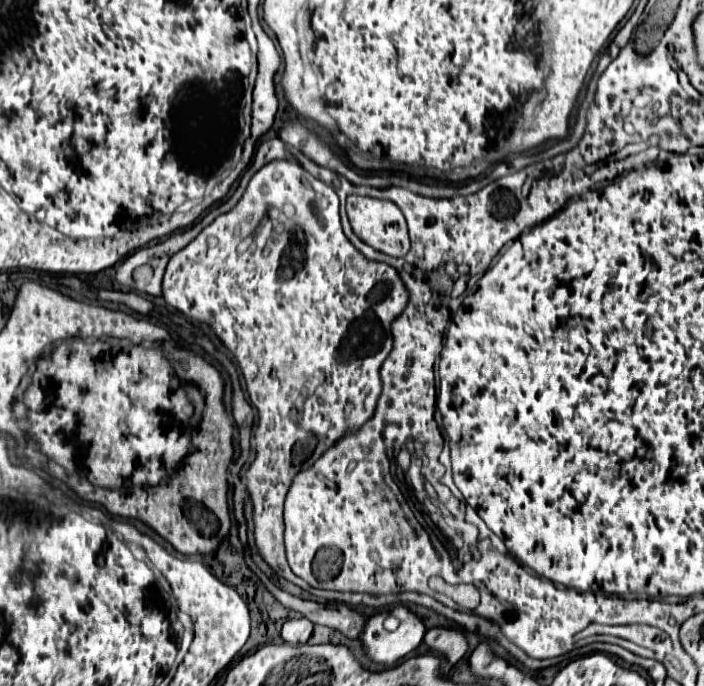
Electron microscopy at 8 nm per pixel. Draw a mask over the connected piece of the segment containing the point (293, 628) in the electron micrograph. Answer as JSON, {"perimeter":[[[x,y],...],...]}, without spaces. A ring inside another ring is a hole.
{"perimeter":[[[289,619],[281,629],[281,637],[289,645],[305,645],[311,637],[313,623],[309,619]]]}

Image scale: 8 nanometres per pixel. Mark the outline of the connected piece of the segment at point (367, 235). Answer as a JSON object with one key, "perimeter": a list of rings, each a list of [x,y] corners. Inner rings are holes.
{"perimeter":[[[349,195],[347,197],[347,215],[349,215],[349,223],[353,227],[353,233],[363,243],[371,245],[375,251],[381,251],[391,257],[405,257],[409,253],[411,241],[407,235],[407,223],[405,223],[401,209],[397,209],[395,203],[379,201],[379,199],[371,199],[371,197]]]}

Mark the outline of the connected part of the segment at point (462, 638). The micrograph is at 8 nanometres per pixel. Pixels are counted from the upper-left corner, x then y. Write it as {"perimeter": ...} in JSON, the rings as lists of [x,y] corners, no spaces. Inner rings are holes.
{"perimeter":[[[433,627],[425,633],[425,639],[423,639],[429,647],[441,651],[447,661],[451,665],[455,665],[469,649],[469,643],[467,643],[467,635],[463,629],[447,629],[447,627]]]}

